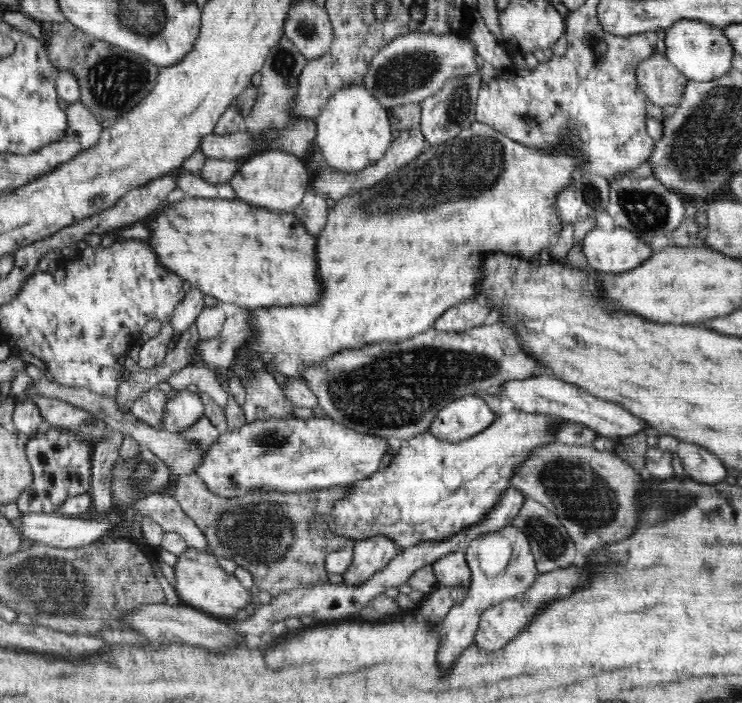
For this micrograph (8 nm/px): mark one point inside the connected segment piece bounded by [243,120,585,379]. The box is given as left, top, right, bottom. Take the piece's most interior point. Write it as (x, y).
(393, 257)

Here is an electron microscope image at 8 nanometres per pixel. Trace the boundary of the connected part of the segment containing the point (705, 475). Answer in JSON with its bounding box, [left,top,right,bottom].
[677,441,726,485]

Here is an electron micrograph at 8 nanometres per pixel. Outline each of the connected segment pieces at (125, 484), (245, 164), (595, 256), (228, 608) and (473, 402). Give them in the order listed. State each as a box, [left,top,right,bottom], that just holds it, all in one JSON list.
[[110,448,171,517],[230,150,311,213],[582,226,654,273],[173,547,260,619],[429,395,497,442]]

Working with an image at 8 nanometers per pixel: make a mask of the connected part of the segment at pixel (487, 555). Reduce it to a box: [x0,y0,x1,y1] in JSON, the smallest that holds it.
[438,524,536,668]

